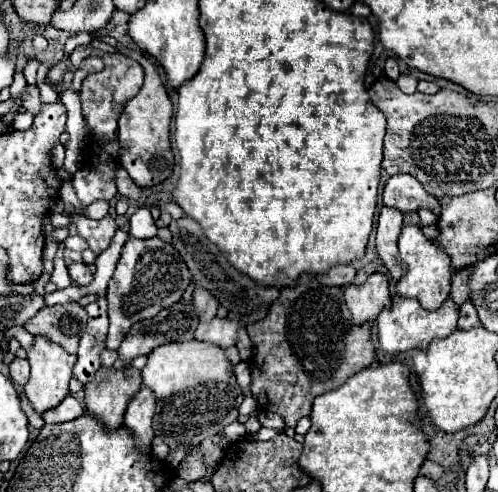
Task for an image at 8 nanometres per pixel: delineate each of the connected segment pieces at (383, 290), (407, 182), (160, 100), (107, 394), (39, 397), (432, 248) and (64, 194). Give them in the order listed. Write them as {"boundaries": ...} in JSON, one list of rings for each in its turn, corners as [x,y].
{"boundaries":[[[[375,272],[361,286],[349,284],[345,288],[345,302],[353,314],[353,324],[373,322],[379,312],[391,304],[389,278],[381,272]]],[[[395,174],[387,180],[383,188],[383,204],[389,208],[399,208],[401,212],[411,212],[427,208],[435,214],[441,212],[439,200],[429,196],[425,188],[409,174]]],[[[117,45],[117,50],[122,54],[136,60],[145,70],[145,84],[139,90],[139,94],[127,102],[121,118],[119,118],[119,142],[121,142],[121,164],[133,178],[133,182],[141,188],[155,186],[165,182],[171,172],[173,172],[173,152],[171,152],[171,140],[169,140],[169,126],[171,126],[171,116],[173,116],[173,104],[167,96],[165,84],[159,76],[159,70],[138,51],[133,51],[123,46]]],[[[101,366],[91,382],[85,384],[87,412],[97,416],[107,428],[119,428],[131,396],[141,388],[141,372],[133,366],[115,370]]],[[[35,336],[33,348],[27,352],[27,360],[31,364],[31,378],[25,384],[25,394],[31,400],[33,408],[41,414],[41,412],[47,412],[49,408],[55,408],[69,394],[69,378],[73,376],[71,370],[77,355],[69,354],[65,348],[61,348],[59,344],[53,344],[45,336]]],[[[419,224],[403,226],[401,236],[399,236],[399,256],[407,264],[407,272],[397,282],[395,294],[407,296],[407,298],[417,298],[419,302],[423,302],[423,308],[429,308],[429,310],[439,308],[451,290],[453,270],[451,270],[449,256],[439,246],[435,246],[429,238],[425,238]]],[[[65,182],[65,184],[61,186],[61,200],[63,200],[65,204],[73,204],[73,206],[81,206],[81,204],[79,204],[79,200],[77,200],[77,196],[75,196],[75,190],[73,190],[71,182]]]]}

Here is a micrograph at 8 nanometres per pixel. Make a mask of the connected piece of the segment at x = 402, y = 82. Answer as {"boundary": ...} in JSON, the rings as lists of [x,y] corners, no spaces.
{"boundary":[[[401,74],[397,78],[397,86],[405,92],[405,94],[413,94],[417,90],[417,80],[413,76],[407,76],[407,74]]]}

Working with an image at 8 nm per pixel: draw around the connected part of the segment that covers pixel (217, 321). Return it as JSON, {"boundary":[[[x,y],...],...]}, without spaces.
{"boundary":[[[213,318],[209,322],[201,322],[199,328],[195,330],[195,340],[201,342],[215,342],[221,348],[235,346],[239,338],[239,320],[229,320],[229,318]]]}

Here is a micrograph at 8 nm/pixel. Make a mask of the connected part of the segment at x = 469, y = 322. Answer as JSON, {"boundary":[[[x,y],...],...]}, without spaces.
{"boundary":[[[471,300],[463,302],[461,304],[461,312],[459,312],[459,330],[469,330],[469,328],[475,328],[479,324],[479,316],[477,316],[477,310],[473,306]]]}

